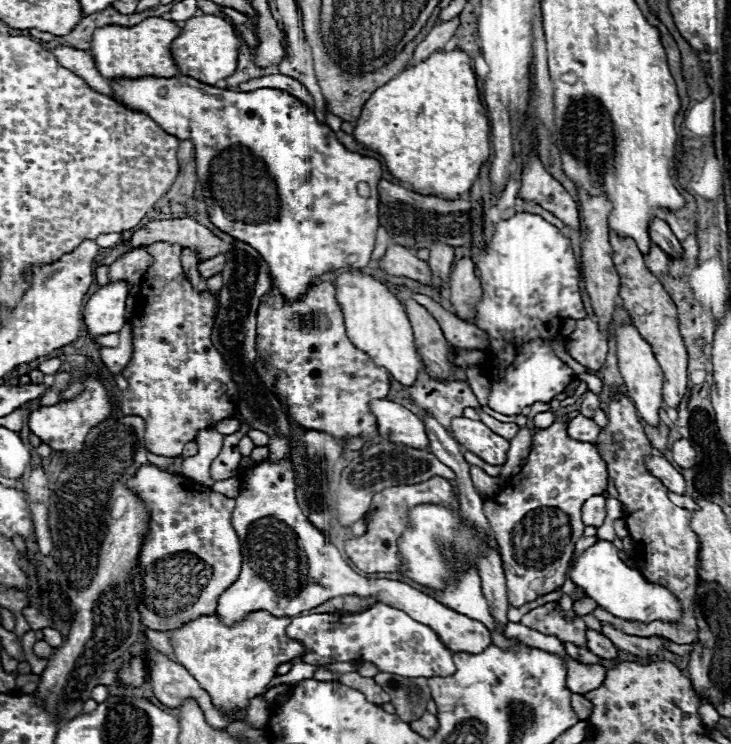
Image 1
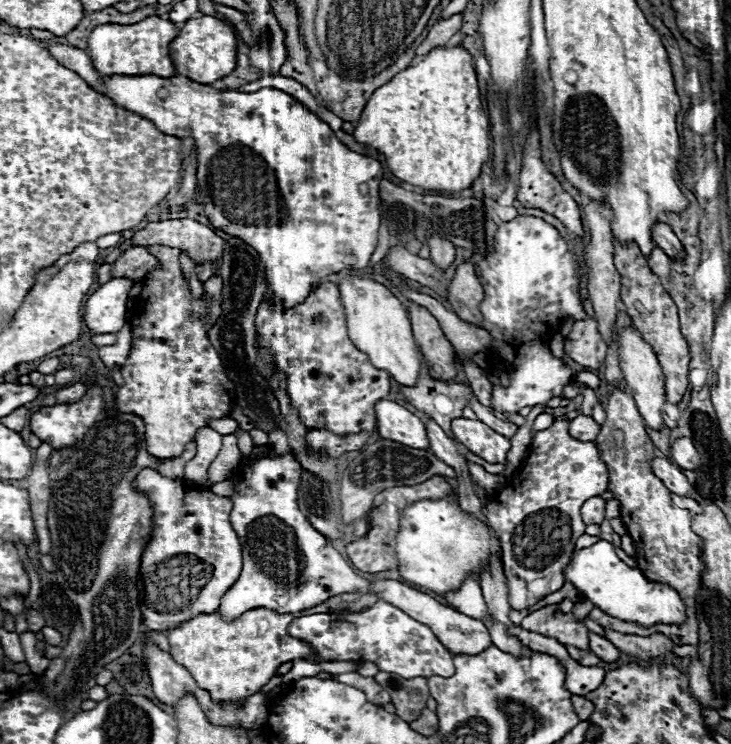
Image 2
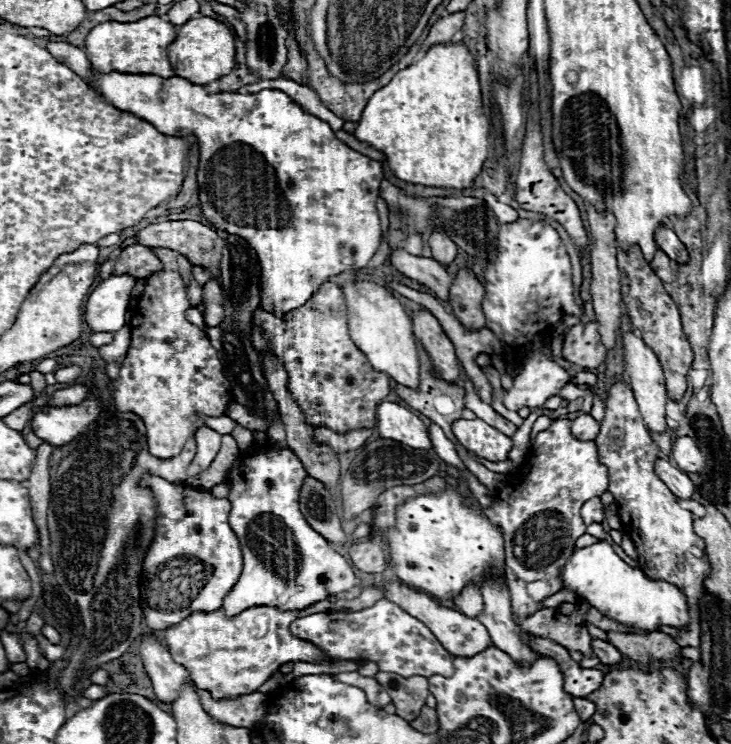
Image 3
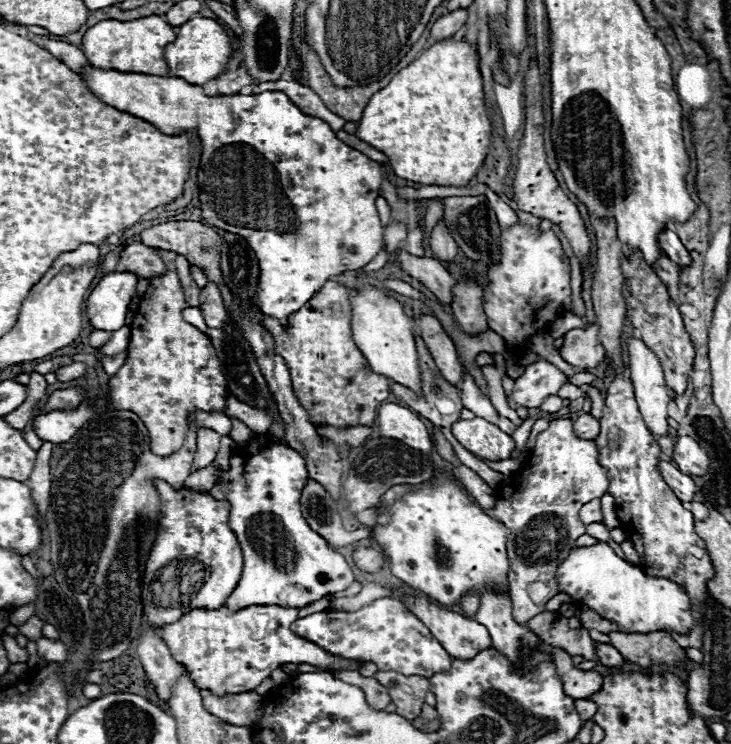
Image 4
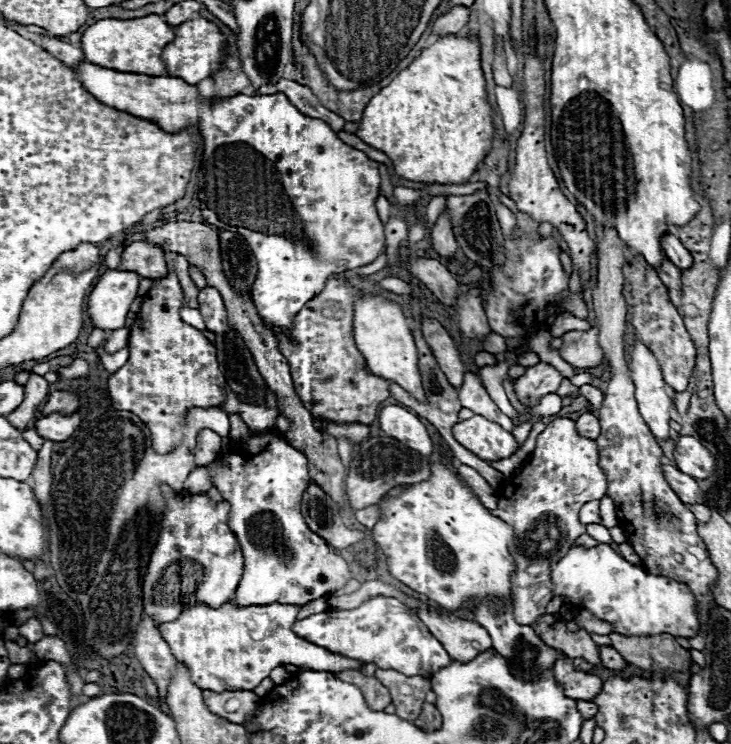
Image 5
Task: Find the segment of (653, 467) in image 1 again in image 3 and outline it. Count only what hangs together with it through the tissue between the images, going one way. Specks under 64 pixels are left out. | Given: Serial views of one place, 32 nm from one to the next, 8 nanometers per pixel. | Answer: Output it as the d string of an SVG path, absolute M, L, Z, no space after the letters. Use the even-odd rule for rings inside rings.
M658 458L654 462L654 472L658 474L658 478L678 496L678 498L690 498L694 492L694 484L690 482L690 478L680 472L670 460Z

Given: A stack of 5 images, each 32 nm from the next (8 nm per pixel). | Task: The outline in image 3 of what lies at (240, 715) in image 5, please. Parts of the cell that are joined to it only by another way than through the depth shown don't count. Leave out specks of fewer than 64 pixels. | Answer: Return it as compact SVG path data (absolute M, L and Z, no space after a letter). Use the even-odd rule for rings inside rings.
M196 688L196 694L200 698L202 708L220 724L228 726L240 726L240 728L256 728L266 718L266 694L254 692L248 696L232 698L232 700L212 700L210 692Z

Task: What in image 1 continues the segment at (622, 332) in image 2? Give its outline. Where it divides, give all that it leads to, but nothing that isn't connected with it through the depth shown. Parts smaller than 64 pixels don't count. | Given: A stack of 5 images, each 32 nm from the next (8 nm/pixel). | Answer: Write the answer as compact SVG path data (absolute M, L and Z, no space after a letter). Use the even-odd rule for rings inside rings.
M632 322L628 324L618 324L616 330L616 356L618 356L618 368L620 374L624 378L624 384L628 388L628 396L634 400L634 406L638 410L638 414L650 424L650 426L658 426L660 418L658 418L658 410L662 408L662 370L660 364L656 362L650 344L640 336L640 332L636 330L636 326Z

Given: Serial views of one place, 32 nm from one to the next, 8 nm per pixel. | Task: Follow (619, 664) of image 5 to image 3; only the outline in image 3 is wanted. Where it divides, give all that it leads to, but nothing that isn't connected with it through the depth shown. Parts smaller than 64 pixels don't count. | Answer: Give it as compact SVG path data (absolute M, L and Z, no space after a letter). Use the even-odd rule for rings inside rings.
M592 638L592 652L604 664L618 664L622 658L622 654L616 648L612 648L612 644L608 644L606 640L598 640L598 638Z

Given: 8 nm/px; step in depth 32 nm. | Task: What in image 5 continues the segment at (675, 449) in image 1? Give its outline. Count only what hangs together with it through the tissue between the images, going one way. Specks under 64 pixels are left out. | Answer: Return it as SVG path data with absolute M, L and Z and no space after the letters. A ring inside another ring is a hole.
M680 436L674 450L676 466L692 478L708 478L714 472L714 456L692 436Z

